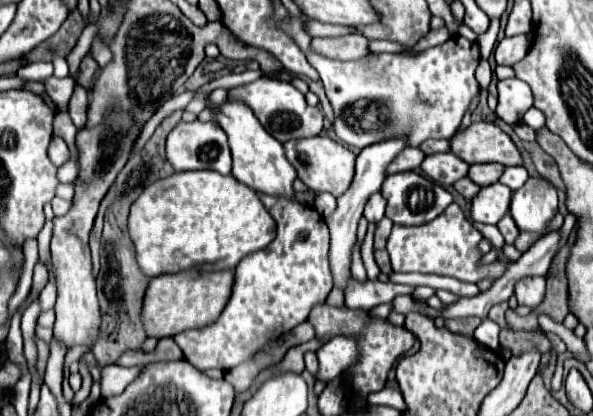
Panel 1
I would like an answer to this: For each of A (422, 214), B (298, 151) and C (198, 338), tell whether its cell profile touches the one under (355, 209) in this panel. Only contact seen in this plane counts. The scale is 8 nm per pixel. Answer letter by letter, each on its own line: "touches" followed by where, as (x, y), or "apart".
A: touches (382, 182)
B: touches (353, 176)
C: touches (328, 253)

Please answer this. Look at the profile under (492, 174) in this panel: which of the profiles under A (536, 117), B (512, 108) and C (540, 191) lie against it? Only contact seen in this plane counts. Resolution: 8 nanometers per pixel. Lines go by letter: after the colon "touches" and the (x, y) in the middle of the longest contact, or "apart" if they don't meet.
A: apart
B: apart
C: apart

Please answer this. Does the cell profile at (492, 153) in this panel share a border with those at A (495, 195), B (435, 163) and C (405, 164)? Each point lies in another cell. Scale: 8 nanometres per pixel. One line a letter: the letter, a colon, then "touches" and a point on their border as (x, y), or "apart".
A: apart
B: touches (460, 157)
C: apart

